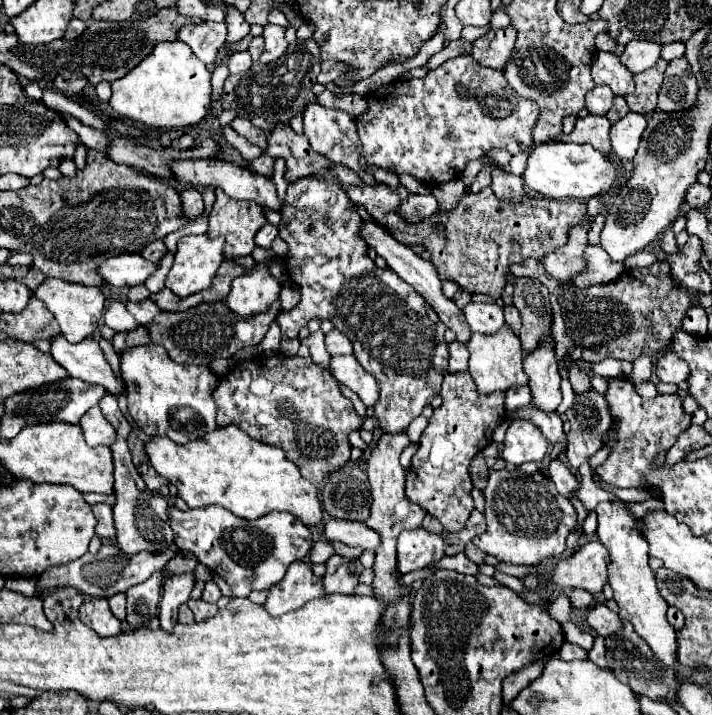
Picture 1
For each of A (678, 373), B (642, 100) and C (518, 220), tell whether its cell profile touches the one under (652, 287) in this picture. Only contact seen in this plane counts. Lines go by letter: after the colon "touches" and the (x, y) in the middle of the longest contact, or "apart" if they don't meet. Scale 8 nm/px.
A: touches (662, 352)
B: apart
C: touches (522, 261)

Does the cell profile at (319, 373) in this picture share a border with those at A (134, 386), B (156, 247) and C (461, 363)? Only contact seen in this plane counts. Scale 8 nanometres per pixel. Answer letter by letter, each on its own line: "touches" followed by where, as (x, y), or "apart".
A: touches (215, 403)
B: apart
C: apart

